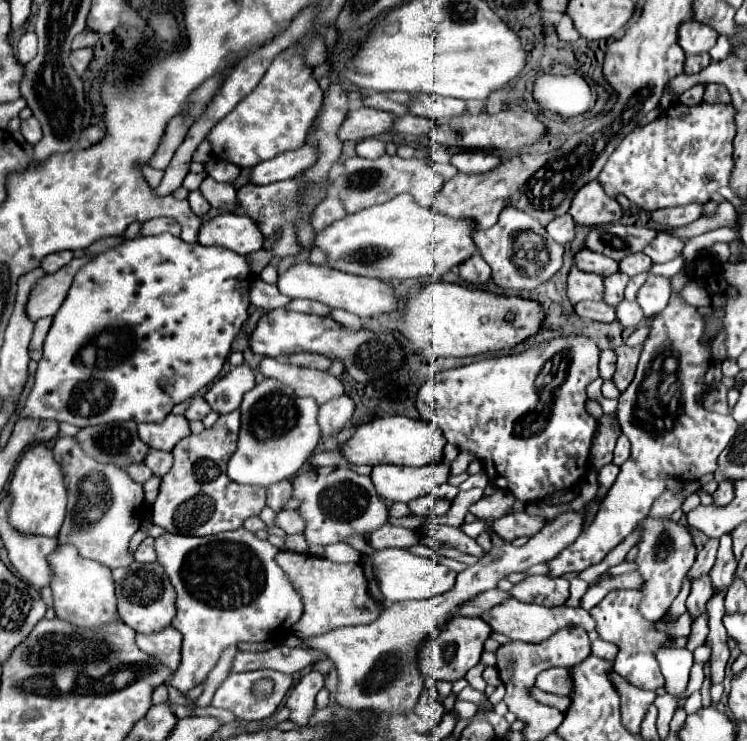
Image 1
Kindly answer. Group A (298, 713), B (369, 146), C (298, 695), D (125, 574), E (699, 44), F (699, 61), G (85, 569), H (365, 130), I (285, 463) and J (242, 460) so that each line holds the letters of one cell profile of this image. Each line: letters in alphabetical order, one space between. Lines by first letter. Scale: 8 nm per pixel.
A C
B
D
E
F
G
H
I J

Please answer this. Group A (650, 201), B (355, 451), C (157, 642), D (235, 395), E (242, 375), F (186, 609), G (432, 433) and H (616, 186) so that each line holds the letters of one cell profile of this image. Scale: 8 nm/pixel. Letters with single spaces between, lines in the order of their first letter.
A H
B G
C
D E
F

